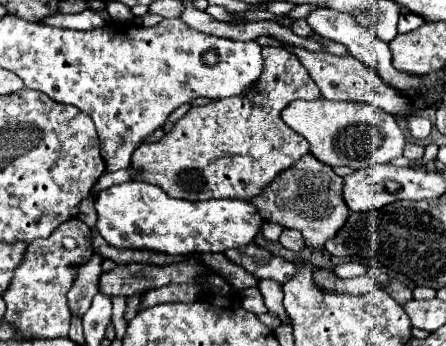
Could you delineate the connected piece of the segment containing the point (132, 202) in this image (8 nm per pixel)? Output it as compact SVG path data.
M124 182L110 186L96 196L96 230L100 236L122 250L156 250L166 254L190 254L190 252L222 252L228 248L240 248L262 232L262 216L248 200L206 200L188 202L168 198L158 186L146 182Z

